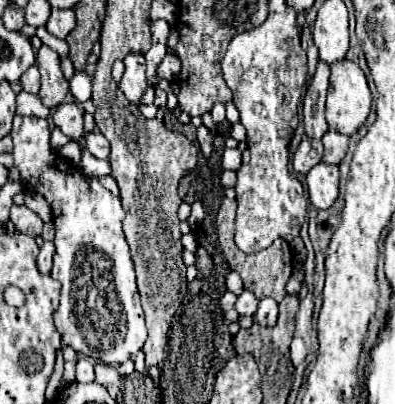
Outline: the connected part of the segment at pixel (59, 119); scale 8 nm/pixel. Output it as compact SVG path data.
M75 102L61 104L53 114L53 122L71 140L79 140L85 134L83 132L83 108L79 104L75 104Z

